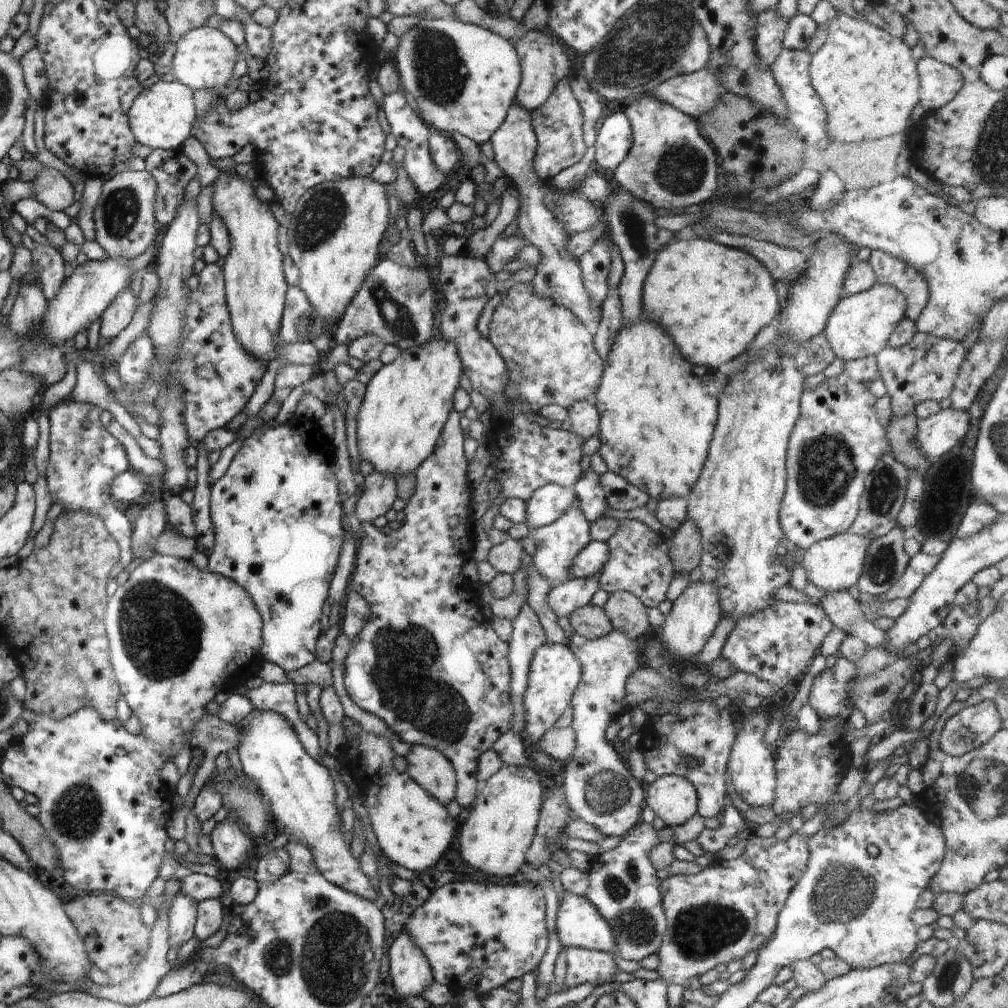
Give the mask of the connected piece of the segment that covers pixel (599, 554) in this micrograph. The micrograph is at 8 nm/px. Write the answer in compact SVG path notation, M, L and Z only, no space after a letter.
M591 540L580 554L574 558L570 568L570 577L592 578L601 571L608 560L608 546L603 542Z

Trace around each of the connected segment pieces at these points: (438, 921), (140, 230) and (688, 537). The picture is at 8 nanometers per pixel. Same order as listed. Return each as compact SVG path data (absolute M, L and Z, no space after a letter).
M474 880L445 883L413 912L405 930L430 963L435 981L446 984L455 995L473 993L480 998L496 987L507 986L512 979L521 979L524 974L537 970L549 943L542 887L528 880L513 884Z
M146 169L120 172L103 181L101 196L93 211L95 241L108 257L123 257L131 261L143 254L156 241L160 227L155 220L154 206L157 182Z
M687 519L670 538L670 560L675 572L688 572L700 564L702 558L701 534L698 526Z

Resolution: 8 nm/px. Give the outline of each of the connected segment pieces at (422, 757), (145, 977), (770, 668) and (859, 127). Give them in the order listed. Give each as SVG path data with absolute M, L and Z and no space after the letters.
M414 745L405 757L408 762L406 774L419 784L430 796L447 806L455 800L457 789L456 772L452 763L438 750L424 745Z
M162 895L161 897L162 905L158 908L158 912L156 912L158 916L152 926L151 947L147 948L146 954L142 955L139 966L136 967L134 974L127 977L127 979L118 986L100 986L98 994L106 994L106 998L110 998L110 1000L115 1002L120 1002L120 1004L124 1004L124 1006L136 1006L136 1004L140 1004L140 1002L146 1002L146 1000L156 992L156 988L158 988L158 984L162 982L162 978L170 972L172 962L168 961L166 956L168 956L167 952L170 948L170 944L168 944L168 909L171 899L168 898L168 896Z
M775 601L760 612L738 619L720 656L735 664L738 671L754 674L778 690L803 677L819 653L822 641L833 629L831 620L818 603Z
M838 11L837 16L828 21L825 30L826 41L811 54L809 77L826 110L826 132L830 140L848 144L902 133L909 135L912 129L910 114L912 108L920 102L917 60L914 59L910 46L901 38L868 22L866 18L859 20L842 11Z

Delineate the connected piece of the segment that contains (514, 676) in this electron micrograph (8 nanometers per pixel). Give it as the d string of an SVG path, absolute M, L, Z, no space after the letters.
M524 598L518 616L511 622L512 634L508 647L508 664L510 664L510 698L514 708L514 720L509 730L516 733L526 728L526 708L524 708L524 692L528 680L528 672L532 656L536 648L546 643L546 634L536 612Z

